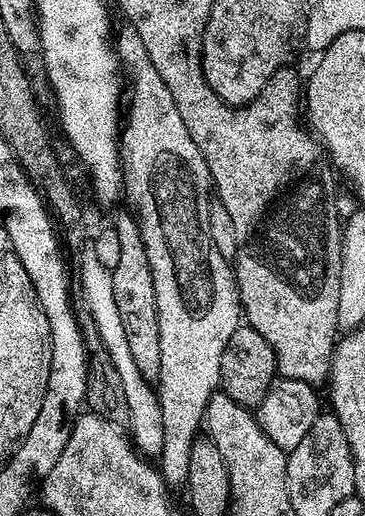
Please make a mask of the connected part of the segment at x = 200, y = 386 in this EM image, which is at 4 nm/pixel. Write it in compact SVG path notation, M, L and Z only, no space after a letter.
M123 28L116 34L116 62L130 81L130 107L127 110L125 107L124 125L120 130L122 184L125 197L130 197L134 205L132 210L138 219L140 236L144 236L144 248L148 248L148 264L152 264L152 284L156 284L156 308L160 320L160 368L156 379L160 418L164 420L160 469L162 478L177 488L188 476L188 459L192 457L192 444L198 441L203 429L206 405L219 389L224 348L240 325L242 303L231 263L220 256L216 244L212 244L212 183L208 164L200 148L196 148L196 140L192 140L188 128L184 128L172 92L168 92L168 84L164 84L160 72L156 72L152 60L148 60L148 48L144 48L144 40L140 40L136 31Z

